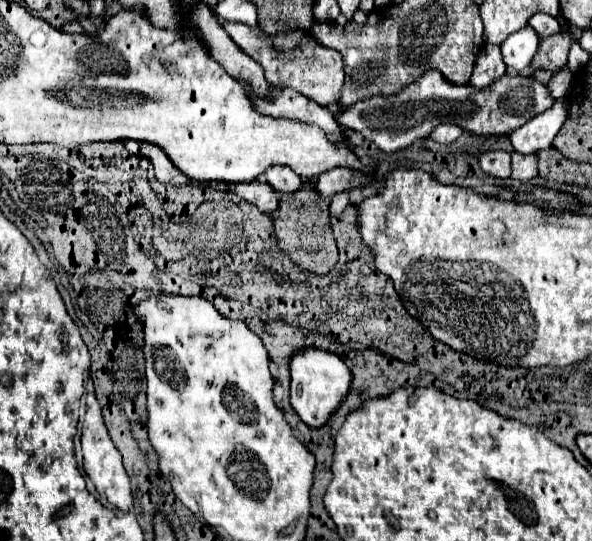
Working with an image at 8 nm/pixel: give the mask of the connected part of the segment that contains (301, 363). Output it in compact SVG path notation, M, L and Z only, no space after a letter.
M304 348L302 352L292 356L290 374L292 374L290 386L292 408L298 412L306 426L326 426L350 390L352 384L350 368L336 354L318 348Z

